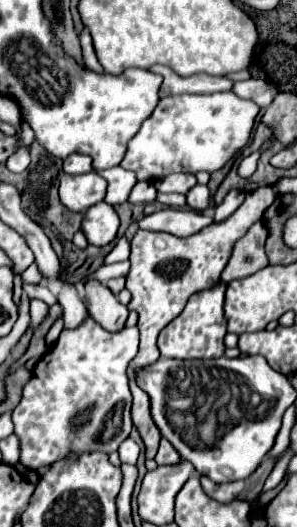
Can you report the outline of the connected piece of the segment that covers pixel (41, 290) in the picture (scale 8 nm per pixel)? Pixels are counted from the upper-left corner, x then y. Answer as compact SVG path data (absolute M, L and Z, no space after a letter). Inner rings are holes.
M23 284L24 292L30 299L38 298L43 300L47 305L51 306L58 302L55 295L45 285ZM29 285L33 285L33 293L29 293Z

